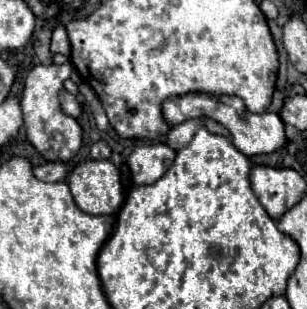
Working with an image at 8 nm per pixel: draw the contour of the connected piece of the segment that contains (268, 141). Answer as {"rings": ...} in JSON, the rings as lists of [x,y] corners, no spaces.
{"rings":[[[187,93],[187,95],[179,95],[179,97],[169,97],[167,101],[163,101],[161,111],[163,111],[163,119],[171,127],[175,127],[187,119],[195,119],[195,117],[211,117],[211,119],[219,121],[221,125],[225,125],[231,131],[233,145],[247,157],[259,155],[259,153],[273,153],[279,147],[283,147],[287,141],[285,125],[277,113],[267,113],[267,111],[265,113],[247,113],[245,103],[239,97],[231,97],[231,95]]]}

